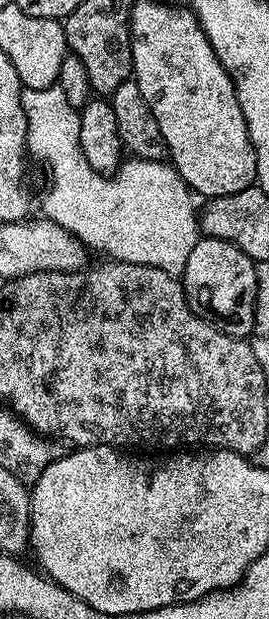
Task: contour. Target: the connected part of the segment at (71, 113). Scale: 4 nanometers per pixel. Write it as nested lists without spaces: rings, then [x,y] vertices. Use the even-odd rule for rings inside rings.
[[[57,85],[48,89],[22,89],[24,117],[28,121],[26,145],[31,156],[42,159],[46,171],[50,174],[50,184],[46,187],[46,196],[42,199],[41,214],[72,233],[87,248],[102,247],[109,260],[119,263],[148,265],[164,269],[164,273],[181,276],[184,265],[188,265],[188,256],[196,249],[200,238],[200,211],[194,202],[195,196],[190,186],[180,177],[180,173],[169,162],[150,163],[146,159],[127,158],[121,164],[120,173],[103,173],[90,164],[80,149],[79,108],[73,107]]]

